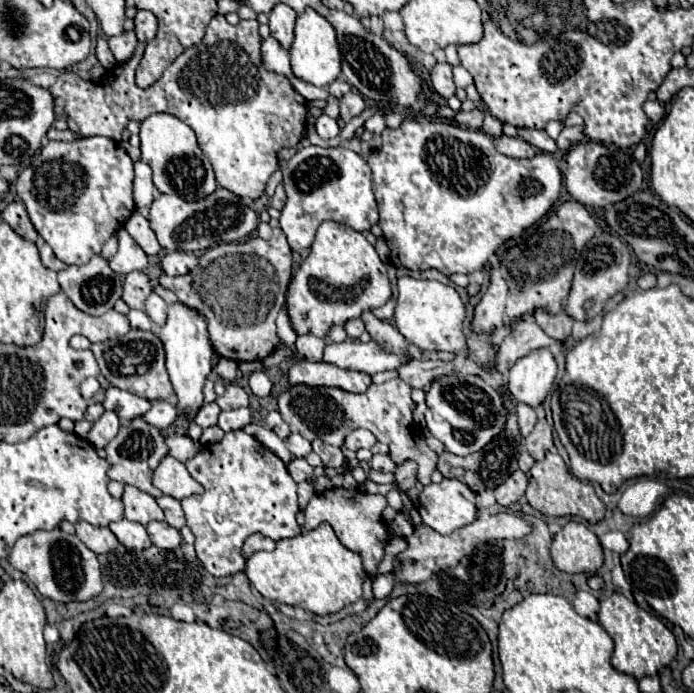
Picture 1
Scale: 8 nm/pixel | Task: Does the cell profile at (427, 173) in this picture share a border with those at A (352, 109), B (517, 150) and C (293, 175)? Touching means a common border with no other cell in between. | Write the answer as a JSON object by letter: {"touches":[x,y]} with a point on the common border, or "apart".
{"A":"apart","B":{"touches":[510,156]},"C":{"touches":[372,189]}}

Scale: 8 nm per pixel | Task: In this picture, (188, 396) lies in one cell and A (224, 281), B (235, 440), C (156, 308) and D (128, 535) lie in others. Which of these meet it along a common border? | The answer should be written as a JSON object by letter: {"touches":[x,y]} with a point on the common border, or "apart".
{"A":{"touches":[205,318]},"B":"apart","C":{"touches":[165,317]},"D":"apart"}

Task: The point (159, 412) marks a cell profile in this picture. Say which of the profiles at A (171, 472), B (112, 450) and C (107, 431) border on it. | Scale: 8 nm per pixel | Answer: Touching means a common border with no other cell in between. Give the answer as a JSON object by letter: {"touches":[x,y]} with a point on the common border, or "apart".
{"A":"apart","B":{"touches":[151,423]},"C":"apart"}

